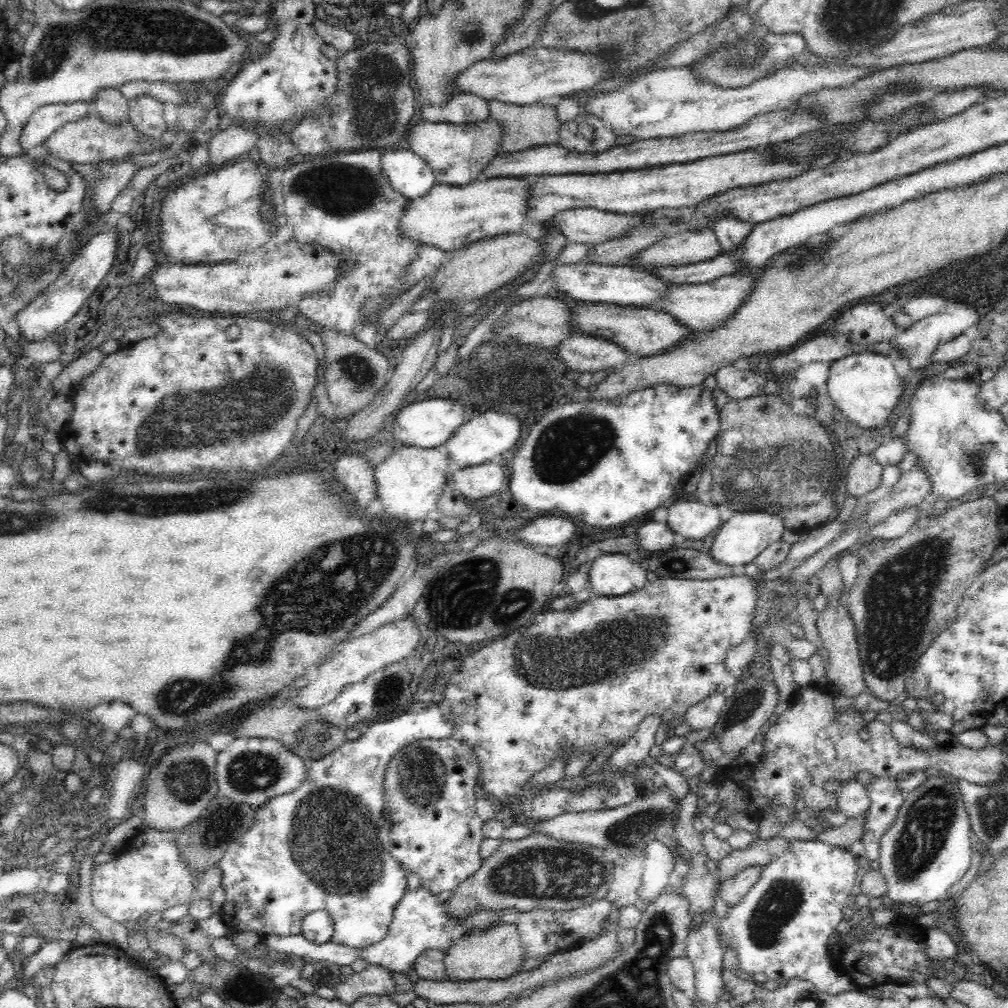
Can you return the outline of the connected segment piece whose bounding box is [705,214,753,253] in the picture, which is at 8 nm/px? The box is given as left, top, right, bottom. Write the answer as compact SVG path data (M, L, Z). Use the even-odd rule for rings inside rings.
M718 214L718 218L712 218L705 228L710 229L719 243L720 249L724 253L730 253L731 250L740 248L744 238L750 234L752 223L738 220L731 214Z

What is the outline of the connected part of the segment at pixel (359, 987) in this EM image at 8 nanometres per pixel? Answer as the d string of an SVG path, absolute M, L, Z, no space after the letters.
M368 965L362 972L348 975L344 982L332 983L332 985L335 998L350 1006L363 996L382 996L395 992L390 971L376 965Z

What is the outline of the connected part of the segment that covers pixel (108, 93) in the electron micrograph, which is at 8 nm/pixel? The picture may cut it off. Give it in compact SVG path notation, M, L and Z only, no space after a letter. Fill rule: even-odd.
M100 88L94 94L91 111L106 125L121 125L130 122L128 104L120 89Z

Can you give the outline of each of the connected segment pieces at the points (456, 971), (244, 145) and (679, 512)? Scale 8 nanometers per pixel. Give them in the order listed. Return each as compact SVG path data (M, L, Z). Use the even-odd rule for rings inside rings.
M496 925L487 931L465 934L456 939L444 957L445 978L450 981L504 980L511 977L524 962L524 949L516 925Z
M233 122L226 130L218 132L209 140L206 164L220 166L231 162L233 158L241 158L241 155L246 155L248 150L254 148L259 135L256 128Z
M697 500L676 502L667 512L668 528L690 540L700 540L721 526L717 507L703 505Z

